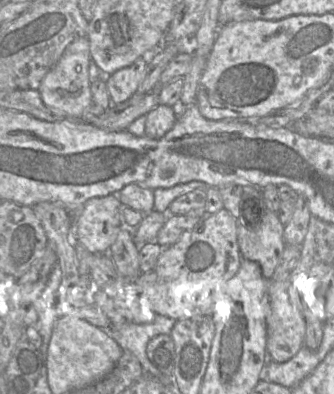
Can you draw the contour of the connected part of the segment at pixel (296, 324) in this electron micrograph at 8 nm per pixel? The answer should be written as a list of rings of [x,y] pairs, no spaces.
[[[290,280],[271,282],[268,285],[268,296],[267,357],[276,362],[285,362],[294,357],[304,345],[306,320],[301,297]]]

